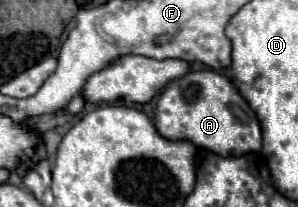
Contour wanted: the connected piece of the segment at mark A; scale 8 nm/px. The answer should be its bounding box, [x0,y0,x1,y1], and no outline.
[155,69,261,157]

